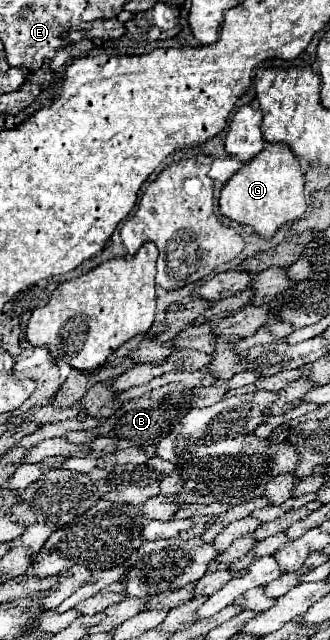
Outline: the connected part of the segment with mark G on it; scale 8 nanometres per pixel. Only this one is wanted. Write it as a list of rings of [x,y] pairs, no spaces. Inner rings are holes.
[[[265,144],[265,150],[247,162],[221,190],[219,212],[237,222],[251,226],[255,234],[269,240],[287,222],[303,216],[307,202],[303,196],[303,172],[299,160],[285,144]]]

